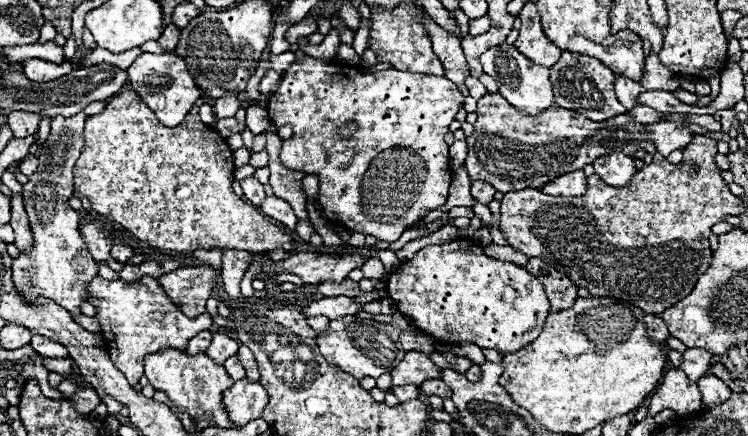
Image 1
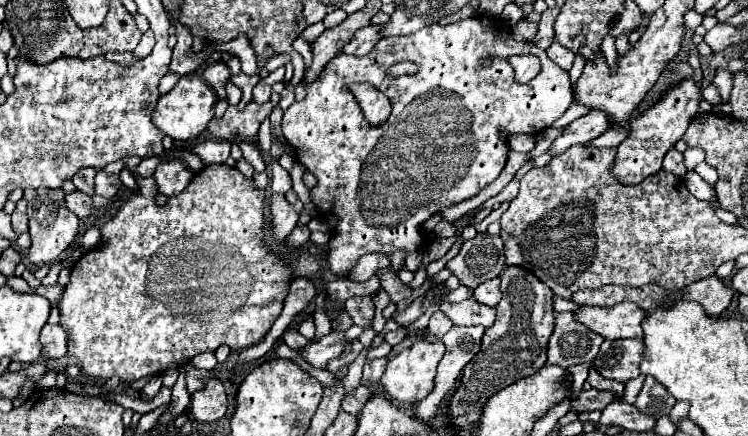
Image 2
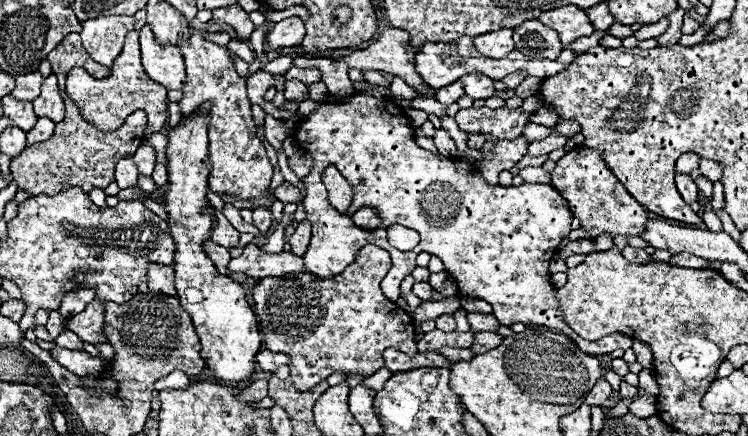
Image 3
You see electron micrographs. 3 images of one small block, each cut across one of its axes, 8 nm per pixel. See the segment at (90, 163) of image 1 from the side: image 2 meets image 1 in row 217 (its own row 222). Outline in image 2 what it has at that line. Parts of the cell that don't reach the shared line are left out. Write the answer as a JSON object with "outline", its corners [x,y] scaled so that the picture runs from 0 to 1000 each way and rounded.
{"outline":[[[278,376],[275,385],[270,385],[267,394],[259,399],[257,417],[249,427],[249,436],[243,445],[227,450],[222,459],[222,468],[217,468],[217,472],[209,468],[209,450],[214,450],[214,440],[211,440],[206,404],[184,404],[182,427],[184,427],[182,440],[176,440],[171,450],[171,459],[160,472],[160,482],[155,486],[150,509],[142,509],[134,523],[139,555],[126,573],[115,573],[110,583],[110,592],[99,601],[99,610],[94,619],[94,647],[86,656],[86,670],[83,670],[80,748],[91,761],[91,812],[104,826],[107,853],[120,867],[128,867],[128,872],[158,862],[158,867],[163,867],[163,876],[179,876],[198,858],[219,853],[227,839],[241,844],[249,830],[254,830],[257,817],[262,817],[267,807],[289,803],[294,789],[305,789],[310,803],[321,803],[321,798],[332,798],[332,794],[348,784],[353,775],[353,766],[361,757],[361,748],[366,743],[366,734],[374,725],[377,697],[380,697],[380,683],[385,674],[385,656],[390,642],[390,624],[388,624],[388,610],[382,606],[382,596],[377,587],[369,587],[366,578],[361,578],[361,569],[353,550],[356,546],[356,528],[353,528],[353,514],[356,514],[353,509],[353,450],[356,445],[353,445],[353,436],[342,436],[334,408],[324,408],[324,399],[318,399],[318,390],[313,390],[302,376]]]}

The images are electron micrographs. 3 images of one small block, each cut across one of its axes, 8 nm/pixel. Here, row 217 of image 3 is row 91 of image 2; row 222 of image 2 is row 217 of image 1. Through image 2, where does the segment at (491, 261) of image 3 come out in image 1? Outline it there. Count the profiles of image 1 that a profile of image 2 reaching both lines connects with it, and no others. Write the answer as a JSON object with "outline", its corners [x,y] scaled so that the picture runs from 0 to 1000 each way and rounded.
{"outline":[[[417,128],[396,138],[377,174],[372,206],[358,229],[358,261],[366,289],[388,289],[390,317],[377,326],[374,367],[390,390],[422,399],[428,413],[425,463],[439,505],[455,509],[471,532],[529,555],[551,514],[561,509],[575,482],[588,477],[599,454],[604,390],[594,307],[620,220],[591,174],[513,161],[481,170],[455,147],[439,147]]]}

